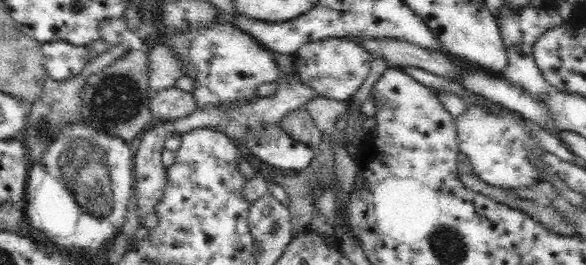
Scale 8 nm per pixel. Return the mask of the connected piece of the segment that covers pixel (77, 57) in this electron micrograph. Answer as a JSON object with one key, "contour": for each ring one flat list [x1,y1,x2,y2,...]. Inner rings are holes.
{"contour":[[62,41,42,44,41,49,44,68,56,81,77,77,92,57,88,48]]}

